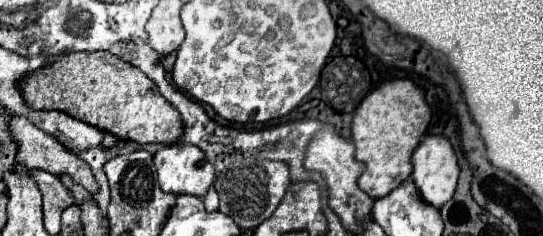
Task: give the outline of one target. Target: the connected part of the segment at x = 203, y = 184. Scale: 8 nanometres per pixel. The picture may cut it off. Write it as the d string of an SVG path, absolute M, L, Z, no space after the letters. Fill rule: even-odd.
M171 144L155 154L155 168L163 192L203 198L215 180L215 170L205 154L191 144Z

